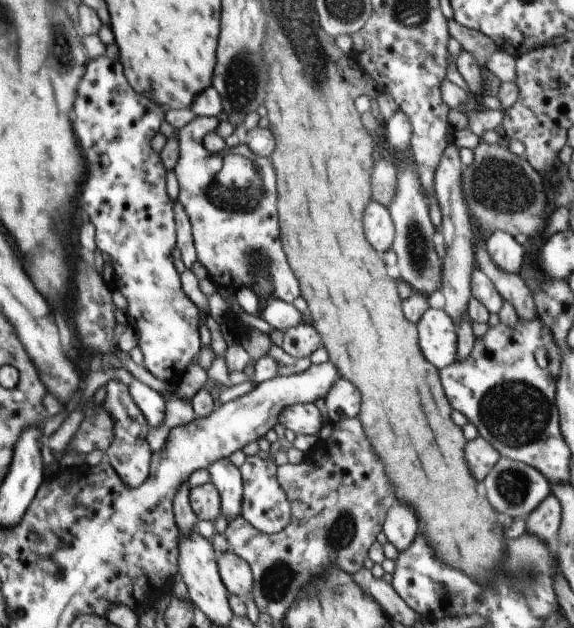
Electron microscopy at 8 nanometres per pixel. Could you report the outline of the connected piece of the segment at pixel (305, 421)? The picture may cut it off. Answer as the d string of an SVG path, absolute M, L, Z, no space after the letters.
M314 403L290 405L286 407L276 423L284 425L286 430L298 434L317 435L323 428L322 415Z

